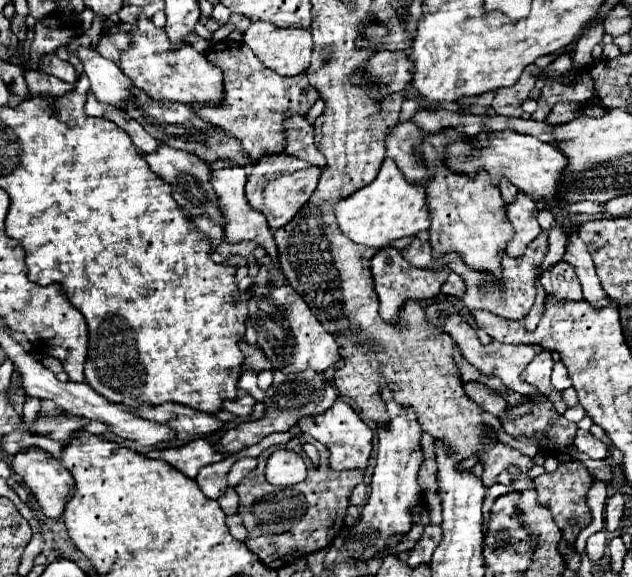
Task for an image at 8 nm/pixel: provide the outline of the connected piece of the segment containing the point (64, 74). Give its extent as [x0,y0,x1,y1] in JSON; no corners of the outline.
[40,54,78,84]

